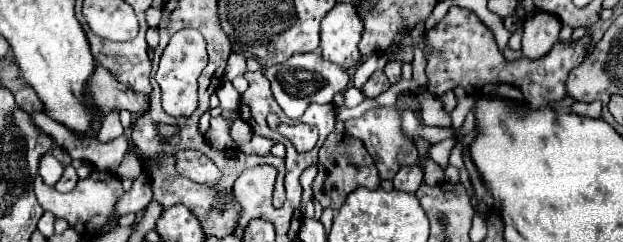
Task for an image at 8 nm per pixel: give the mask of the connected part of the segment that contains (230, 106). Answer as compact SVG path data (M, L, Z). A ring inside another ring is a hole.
M223 79L222 85L217 89L216 94L220 98L220 105L217 108L209 109L212 118L217 117L223 110L235 110L239 108L241 94L233 87L231 82Z

